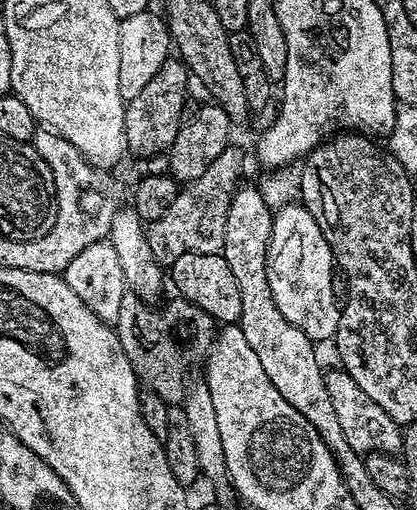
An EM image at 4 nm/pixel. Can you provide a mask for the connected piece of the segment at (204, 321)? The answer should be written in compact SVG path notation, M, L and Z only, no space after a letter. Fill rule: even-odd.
M127 290L124 298L120 298L120 318L116 325L120 346L124 346L128 362L132 362L139 385L156 390L168 405L185 401L194 352L200 358L205 357L216 335L215 319L200 310L200 306L181 298L173 299L163 308L154 308L158 306Z

